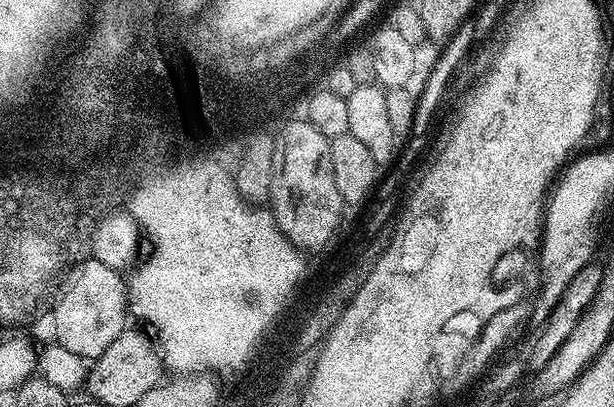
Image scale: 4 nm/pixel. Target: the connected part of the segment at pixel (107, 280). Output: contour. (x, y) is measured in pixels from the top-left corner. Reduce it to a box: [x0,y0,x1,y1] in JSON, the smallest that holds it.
[53,259,129,359]

